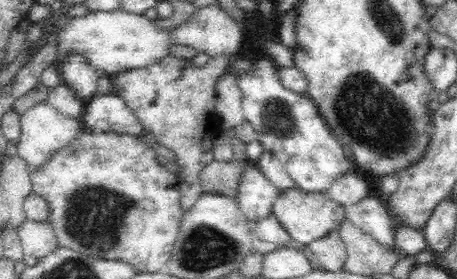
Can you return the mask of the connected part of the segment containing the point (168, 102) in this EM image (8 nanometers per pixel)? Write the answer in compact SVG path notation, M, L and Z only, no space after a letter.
M172 56L162 63L126 70L111 78L114 92L124 99L146 133L151 134L161 146L169 148L176 155L182 214L188 212L203 193L200 188L200 173L214 160L212 141L222 132L215 112L214 85L217 76L224 72L226 66L230 66L226 58L210 57L206 65L197 67L190 58Z

